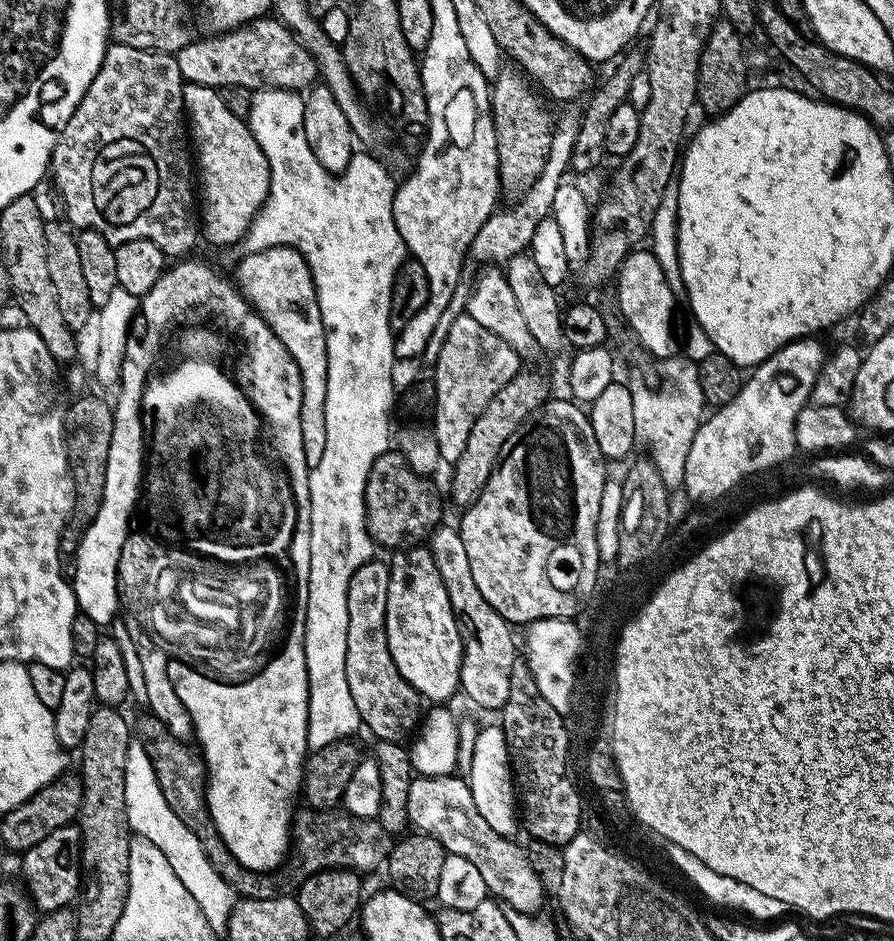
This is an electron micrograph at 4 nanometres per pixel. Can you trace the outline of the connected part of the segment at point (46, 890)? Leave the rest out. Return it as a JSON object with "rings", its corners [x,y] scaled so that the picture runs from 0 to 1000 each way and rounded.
{"rings":[[[84,875],[69,878],[69,882],[60,882],[60,886],[47,891],[43,899],[34,899],[34,903],[25,906],[23,914],[27,914],[22,918],[22,927],[27,930],[25,938],[46,970],[75,965],[88,953],[92,943],[89,881]]]}

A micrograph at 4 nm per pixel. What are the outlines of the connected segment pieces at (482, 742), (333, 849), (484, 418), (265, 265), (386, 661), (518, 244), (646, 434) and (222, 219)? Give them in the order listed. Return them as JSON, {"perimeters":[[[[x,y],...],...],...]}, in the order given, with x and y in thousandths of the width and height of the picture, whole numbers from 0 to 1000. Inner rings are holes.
{"perimeters":[[[[558,768],[536,775],[530,791],[529,813],[521,821],[521,828],[530,844],[530,857],[535,857],[535,865],[544,869],[544,878],[548,878],[548,882],[559,888],[576,889],[577,880],[579,884],[579,847],[573,827],[573,807],[568,804],[566,780]]],[[[160,759],[150,765],[150,778],[155,790],[160,791],[168,806],[168,814],[172,814],[172,827],[177,827],[177,835],[181,835],[181,848],[186,848],[186,857],[204,869],[206,877],[226,895],[226,903],[230,903],[230,912],[235,912],[235,920],[248,929],[248,933],[264,947],[265,953],[274,956],[292,956],[293,954],[311,954],[326,952],[332,944],[351,929],[366,922],[389,922],[394,927],[411,929],[428,919],[438,905],[440,885],[427,882],[424,871],[403,871],[399,867],[390,867],[384,861],[367,861],[361,865],[345,865],[330,872],[329,900],[317,919],[302,927],[282,927],[272,922],[253,903],[233,860],[233,838],[230,836],[230,817],[227,807],[218,798],[210,796],[205,786],[195,784],[190,776],[179,764],[169,759]]],[[[583,393],[578,395],[572,406],[562,410],[548,427],[544,427],[544,436],[530,448],[526,457],[526,465],[521,465],[521,478],[517,478],[516,486],[510,493],[504,494],[506,502],[506,531],[515,542],[521,541],[539,525],[548,504],[553,504],[553,495],[559,486],[559,479],[566,474],[570,461],[584,453],[605,434],[615,423],[613,408],[600,395]]],[[[296,264],[293,268],[277,268],[274,276],[264,285],[262,301],[272,312],[274,319],[285,327],[302,351],[311,355],[315,368],[324,374],[324,380],[333,389],[338,400],[338,474],[342,478],[342,491],[346,498],[356,495],[365,479],[365,393],[367,377],[365,376],[365,351],[360,346],[360,329],[356,325],[356,312],[351,304],[351,295],[347,291],[347,283],[342,274],[332,264]]],[[[424,593],[396,606],[387,631],[389,649],[387,678],[387,725],[395,739],[404,768],[421,786],[449,790],[454,778],[472,763],[472,742],[449,718],[436,695],[432,678],[432,631],[436,627],[436,604]]],[[[631,123],[621,131],[615,151],[615,164],[611,168],[611,176],[606,179],[606,185],[588,202],[588,206],[581,209],[569,221],[560,220],[551,225],[550,231],[535,244],[535,249],[528,255],[526,265],[527,275],[538,276],[541,283],[564,283],[576,272],[585,272],[595,262],[597,244],[607,234],[614,233],[620,219],[620,206],[624,206],[624,198],[629,194],[626,187],[636,182],[640,172],[640,160],[642,159],[642,147],[644,146],[645,129]]],[[[753,380],[742,384],[737,390],[747,403],[747,413],[739,419],[727,414],[716,421],[716,425],[709,425],[709,461],[713,473],[725,479],[721,480],[724,488],[729,489],[736,504],[740,504],[740,512],[748,521],[756,521],[764,515],[767,482],[772,482],[772,470],[776,470],[776,461],[783,456],[790,430],[775,384]]],[[[207,88],[206,118],[208,132],[213,137],[213,149],[217,154],[217,174],[221,180],[221,213],[226,218],[227,254],[229,251],[237,259],[267,260],[300,209],[302,176],[298,172],[298,164],[293,164],[293,155],[289,155],[276,131],[253,117],[253,108],[243,95]]]]}

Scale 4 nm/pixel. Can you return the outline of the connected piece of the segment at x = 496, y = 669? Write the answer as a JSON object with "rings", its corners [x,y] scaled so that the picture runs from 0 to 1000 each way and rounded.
{"rings":[[[491,559],[481,566],[481,574],[485,601],[490,601],[490,610],[494,610],[494,618],[499,623],[499,631],[503,635],[519,688],[515,731],[537,752],[563,753],[566,742],[570,742],[573,709],[579,704],[577,684],[573,681],[574,668],[567,659],[556,652],[553,644],[548,644],[544,635],[539,635],[539,627],[535,627],[530,618],[530,609],[526,607],[526,592],[521,589],[521,579],[517,577],[513,564],[509,560]]]}

